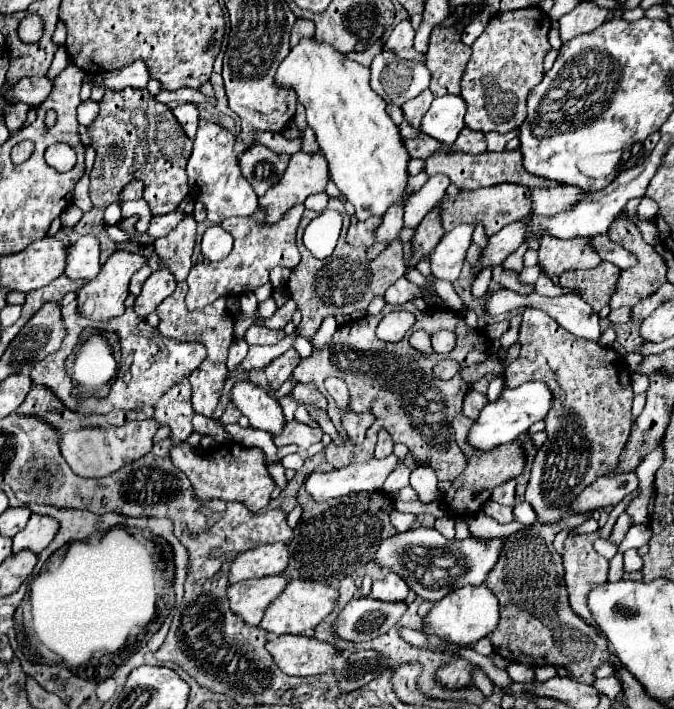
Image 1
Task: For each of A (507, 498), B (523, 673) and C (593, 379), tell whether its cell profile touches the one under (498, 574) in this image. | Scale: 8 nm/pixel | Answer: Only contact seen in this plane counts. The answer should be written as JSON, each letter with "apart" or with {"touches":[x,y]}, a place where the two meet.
{"A":"apart","B":{"touches":[522,663]},"C":{"touches":[556,521]}}

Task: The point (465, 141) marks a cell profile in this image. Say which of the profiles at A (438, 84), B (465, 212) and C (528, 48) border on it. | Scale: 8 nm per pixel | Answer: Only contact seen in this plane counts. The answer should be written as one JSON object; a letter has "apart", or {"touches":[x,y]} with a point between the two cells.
{"A":"apart","B":"apart","C":{"touches":[474,130]}}

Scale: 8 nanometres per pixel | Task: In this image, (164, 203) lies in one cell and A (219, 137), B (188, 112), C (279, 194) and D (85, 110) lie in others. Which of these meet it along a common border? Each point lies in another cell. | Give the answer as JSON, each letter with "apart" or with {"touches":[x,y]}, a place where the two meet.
{"A":{"touches":[185,167]},"B":{"touches":[181,125]},"C":"apart","D":{"touches":[96,117]}}

